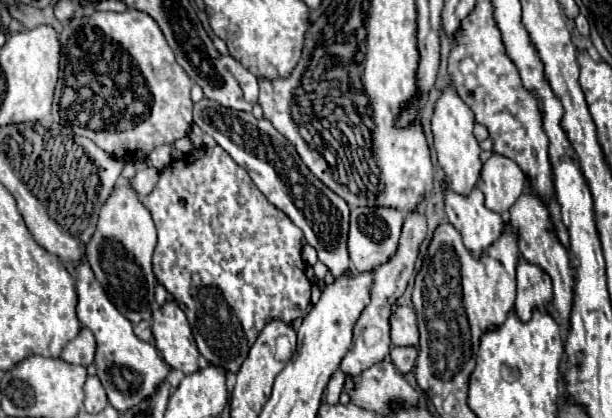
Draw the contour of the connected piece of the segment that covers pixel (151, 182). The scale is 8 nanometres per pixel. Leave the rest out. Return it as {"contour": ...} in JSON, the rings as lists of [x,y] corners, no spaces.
{"contour":[[[145,168],[145,170],[139,170],[131,180],[129,180],[129,186],[137,192],[139,198],[145,198],[157,184],[159,180],[159,170],[157,168]]]}

